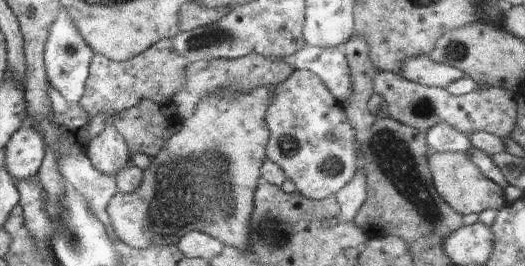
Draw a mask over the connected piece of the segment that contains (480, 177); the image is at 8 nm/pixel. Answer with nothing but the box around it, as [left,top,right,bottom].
[427,151,506,214]

